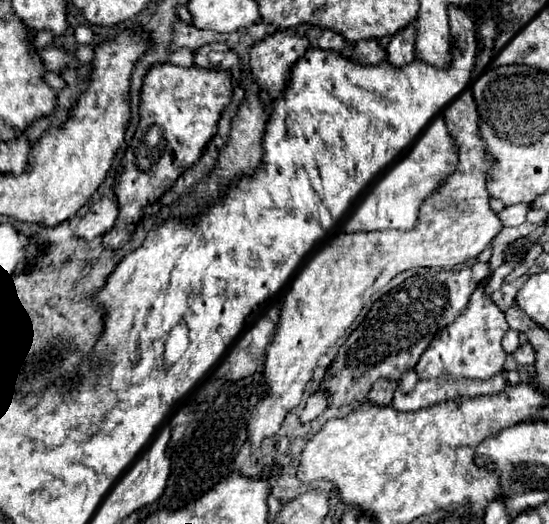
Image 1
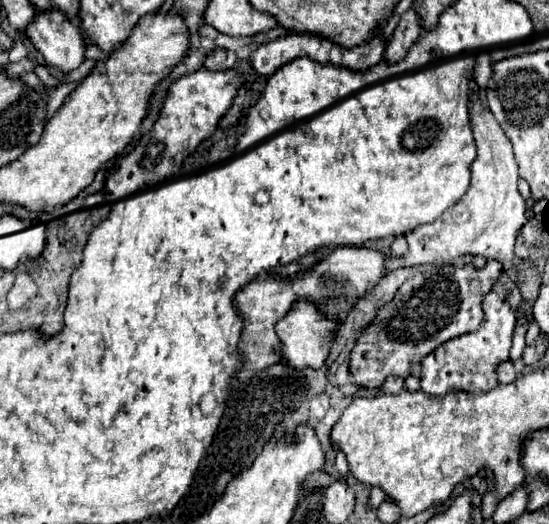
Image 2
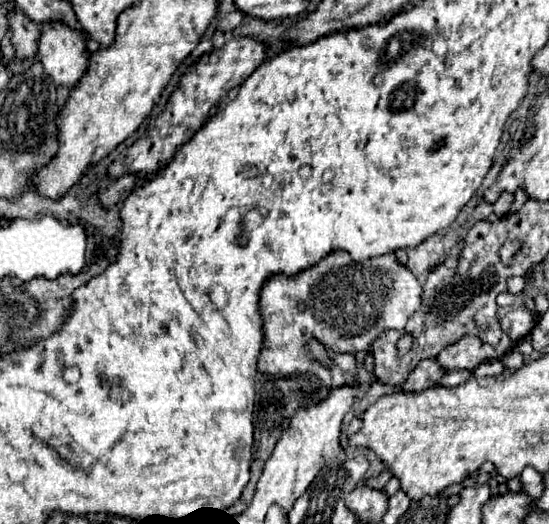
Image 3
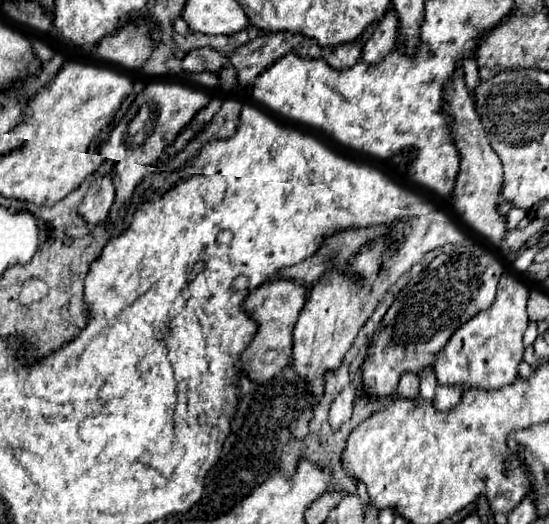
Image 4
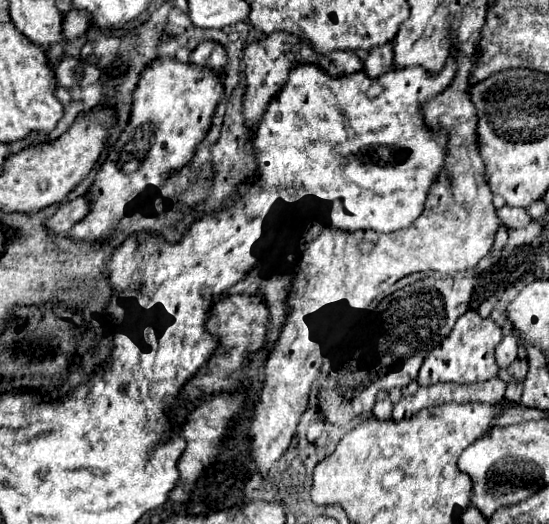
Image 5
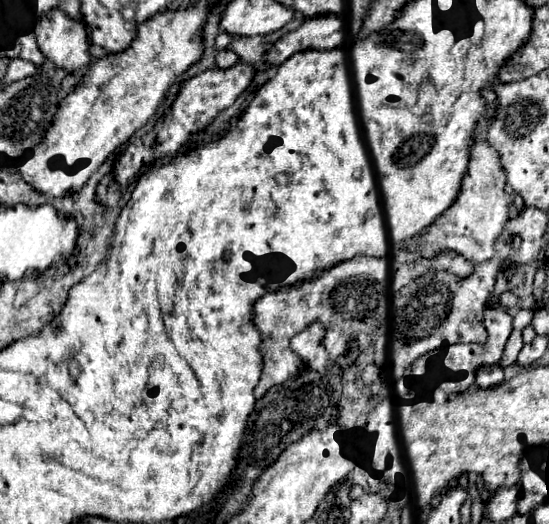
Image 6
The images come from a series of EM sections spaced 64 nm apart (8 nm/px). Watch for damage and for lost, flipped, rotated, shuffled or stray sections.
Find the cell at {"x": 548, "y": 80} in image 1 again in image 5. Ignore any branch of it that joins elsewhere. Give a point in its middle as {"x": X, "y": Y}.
{"x": 532, "y": 134}

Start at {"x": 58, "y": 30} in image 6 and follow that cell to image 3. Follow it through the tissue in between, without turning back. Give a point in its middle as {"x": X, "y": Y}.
{"x": 64, "y": 53}

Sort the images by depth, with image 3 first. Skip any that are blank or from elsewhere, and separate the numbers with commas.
3, 6, 2, 4, 1, 5

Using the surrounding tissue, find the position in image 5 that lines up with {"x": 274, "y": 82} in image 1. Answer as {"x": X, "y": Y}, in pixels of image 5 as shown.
{"x": 263, "y": 80}

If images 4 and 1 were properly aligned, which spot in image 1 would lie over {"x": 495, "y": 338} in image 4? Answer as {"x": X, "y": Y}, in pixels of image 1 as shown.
{"x": 475, "y": 344}

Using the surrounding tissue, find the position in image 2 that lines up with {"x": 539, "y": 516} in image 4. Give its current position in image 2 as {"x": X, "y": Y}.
{"x": 519, "y": 513}

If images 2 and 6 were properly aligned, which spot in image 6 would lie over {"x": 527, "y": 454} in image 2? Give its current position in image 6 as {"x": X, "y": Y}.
{"x": 511, "y": 459}

